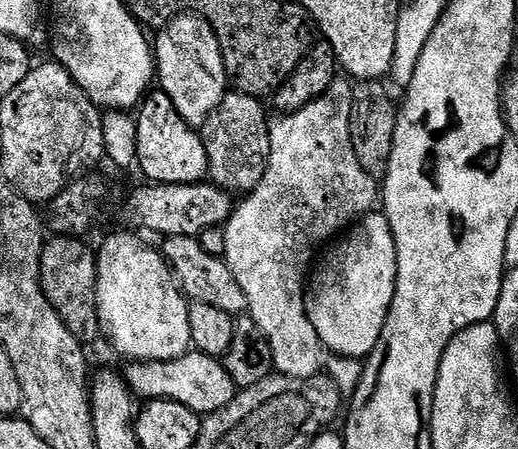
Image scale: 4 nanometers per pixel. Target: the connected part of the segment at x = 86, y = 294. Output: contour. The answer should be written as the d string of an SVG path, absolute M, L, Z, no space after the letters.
M67 234L56 235L56 240L48 239L39 254L39 284L43 287L43 297L51 303L53 310L63 319L63 324L84 341L100 335L99 318L95 315L95 258L94 251L83 253L83 240Z

